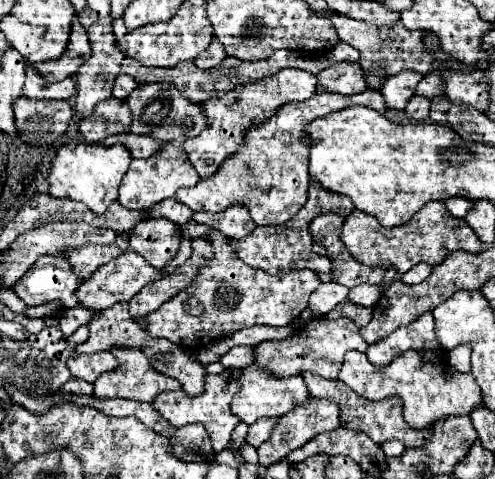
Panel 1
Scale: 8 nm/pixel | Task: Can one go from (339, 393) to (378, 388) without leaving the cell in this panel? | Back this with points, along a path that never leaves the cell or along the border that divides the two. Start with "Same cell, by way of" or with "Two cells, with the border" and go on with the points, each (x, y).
Two cells, with the border (338, 378), (341, 382), (348, 385), (352, 391), (372, 401), (382, 401), (382, 399), (392, 398), (393, 396), (399, 398), (403, 403), (404, 419)

